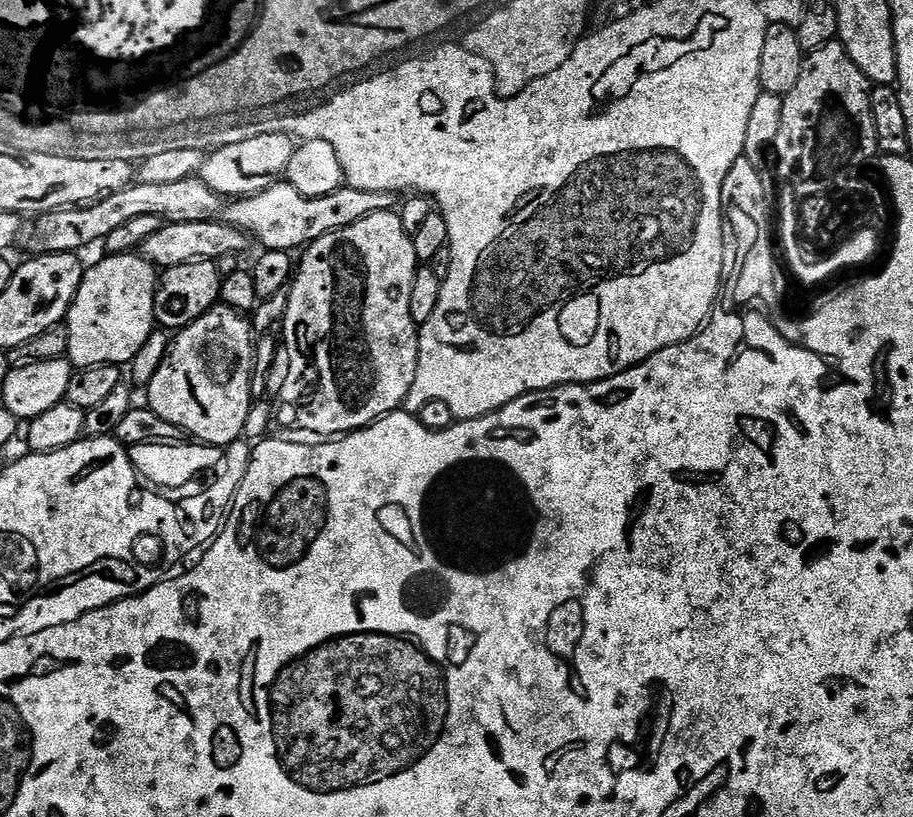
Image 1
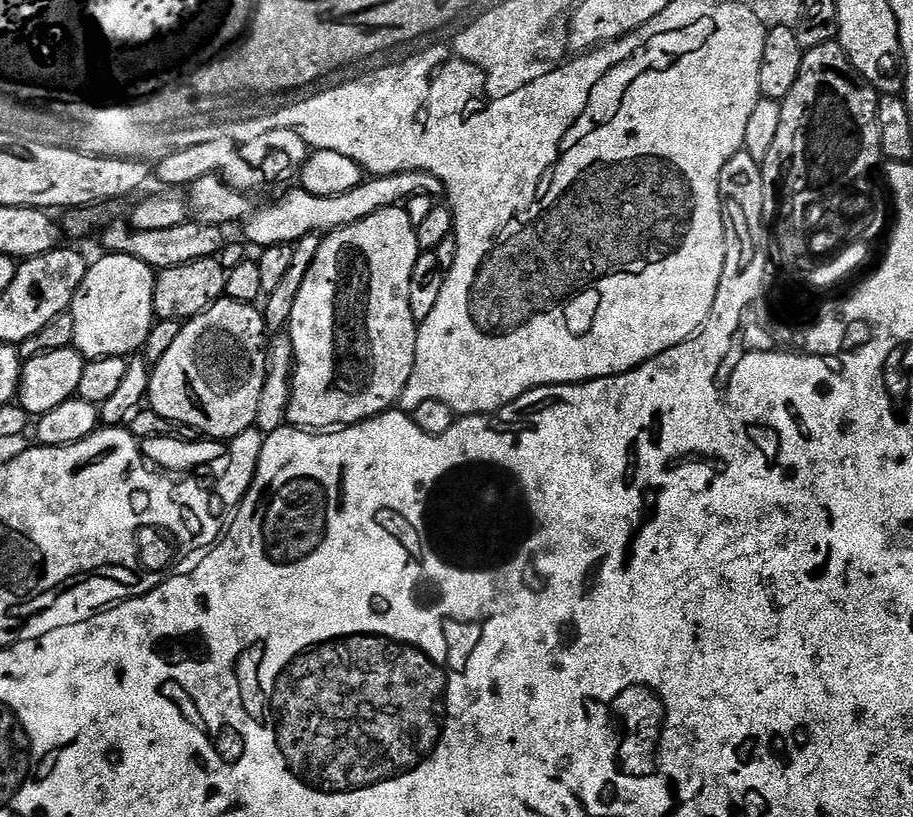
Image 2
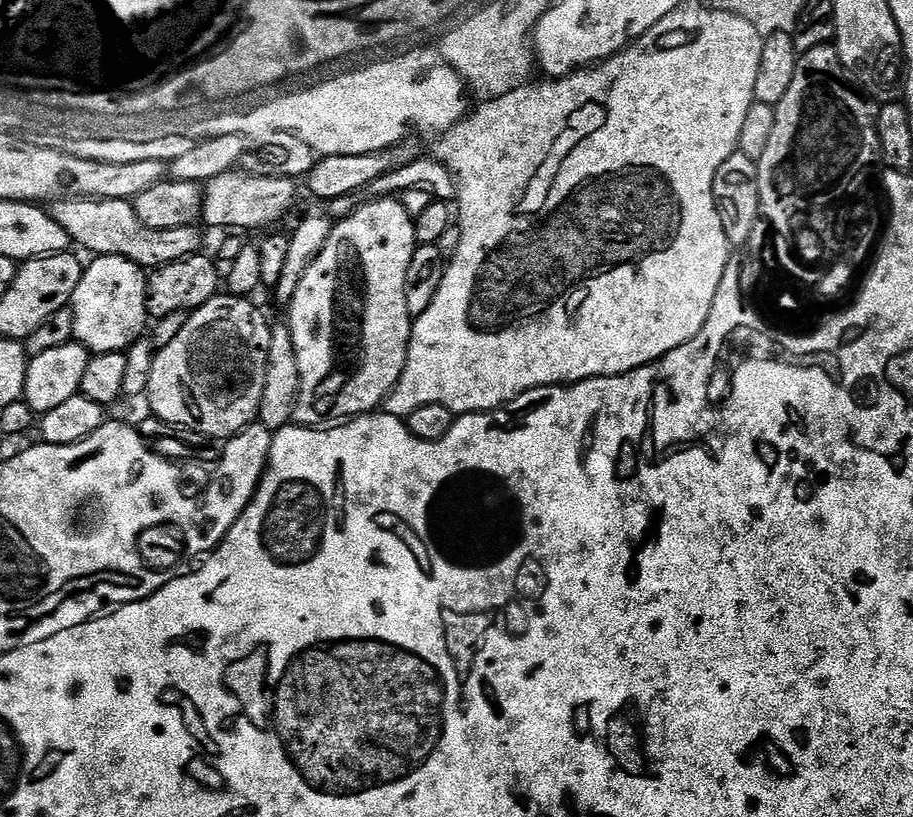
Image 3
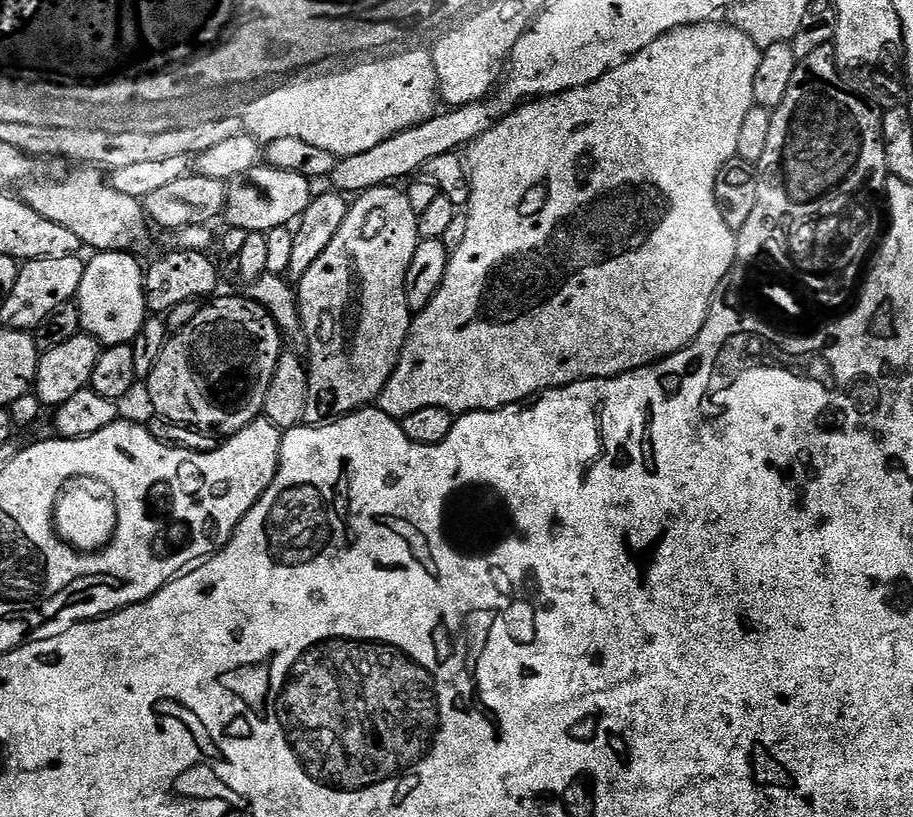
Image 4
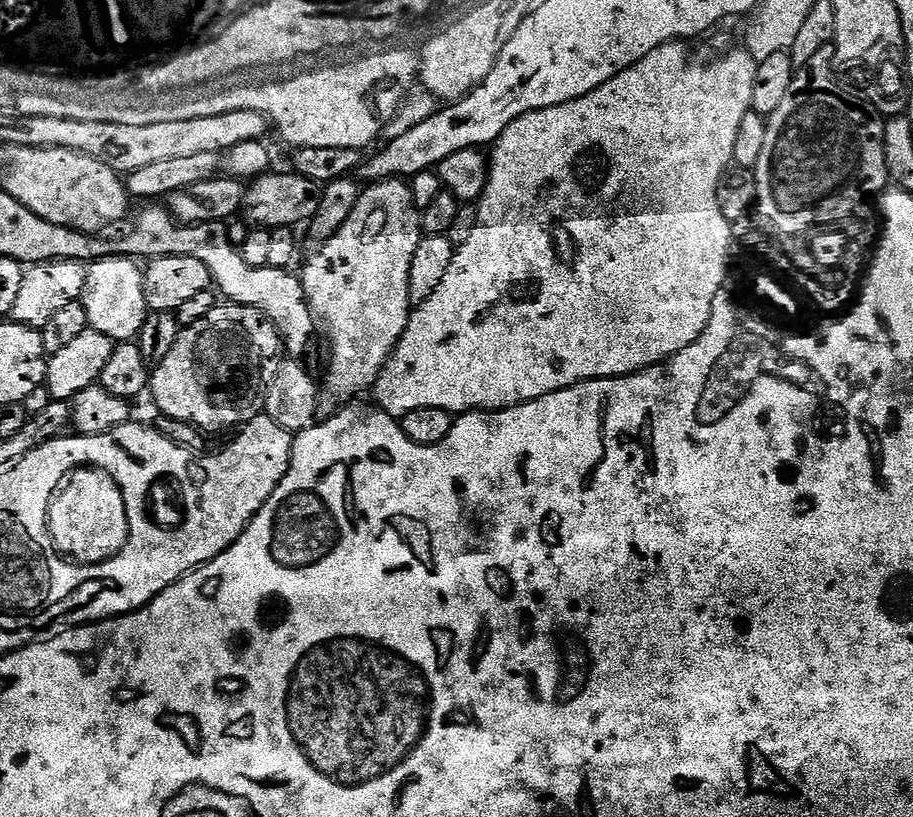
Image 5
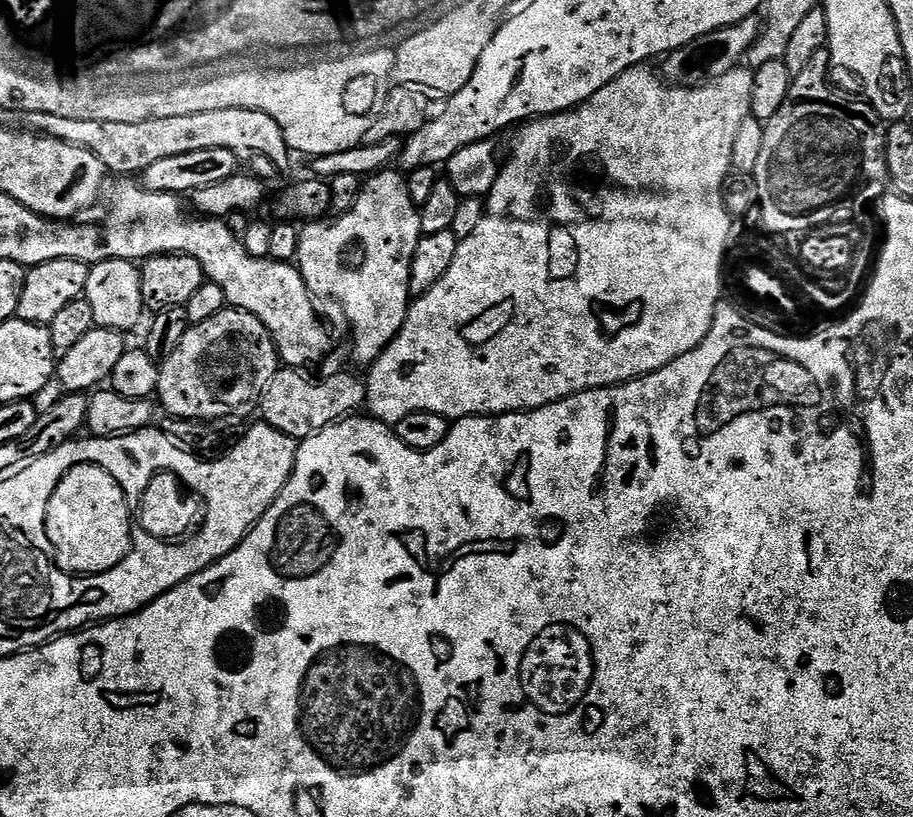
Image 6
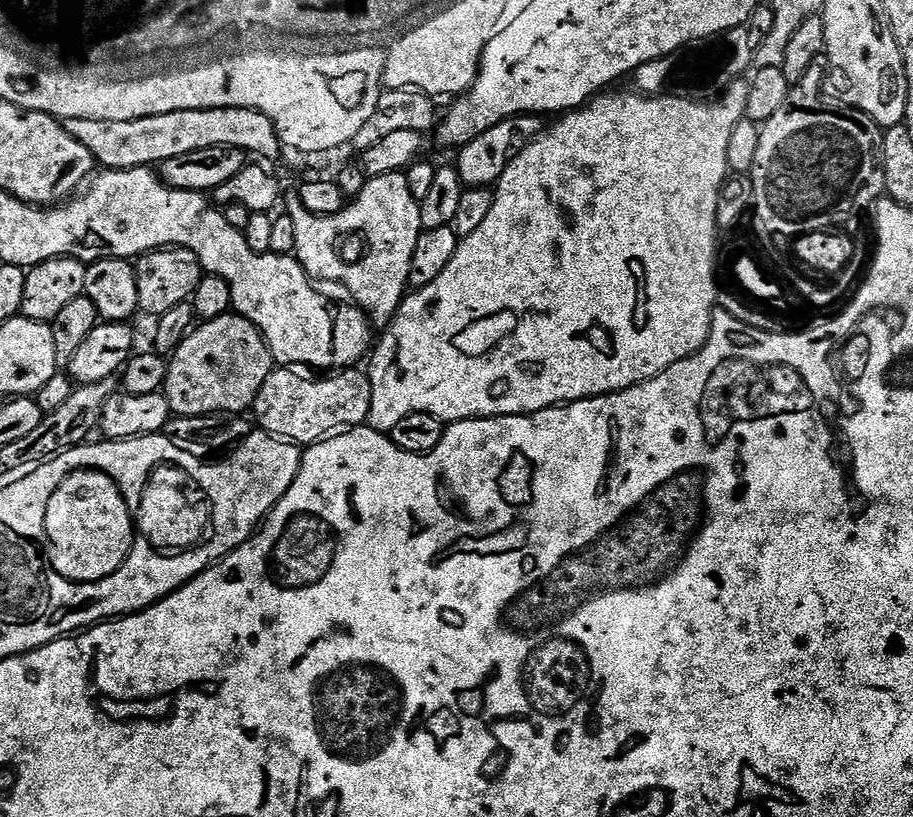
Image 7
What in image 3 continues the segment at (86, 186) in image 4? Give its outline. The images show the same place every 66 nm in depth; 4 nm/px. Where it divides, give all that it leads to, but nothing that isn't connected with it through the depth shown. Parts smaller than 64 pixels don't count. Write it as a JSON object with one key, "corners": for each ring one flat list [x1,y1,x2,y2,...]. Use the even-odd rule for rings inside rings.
{"corners":[[60,198,51,205,54,222,68,232,73,245,81,244,86,251,97,256,121,256,145,270,155,270,161,264,178,262,201,251,204,240,199,227,178,226,170,230,158,230,146,226,138,218,135,207,127,200,86,200]]}

